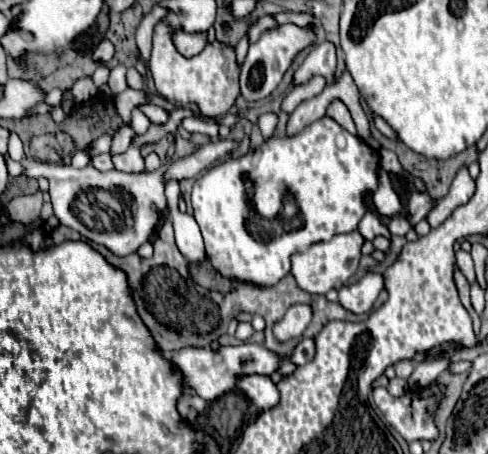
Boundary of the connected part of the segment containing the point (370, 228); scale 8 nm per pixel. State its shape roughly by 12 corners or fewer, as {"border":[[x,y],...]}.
{"border":[[365,213],[357,231],[367,241],[377,235],[391,239],[375,213]]}

